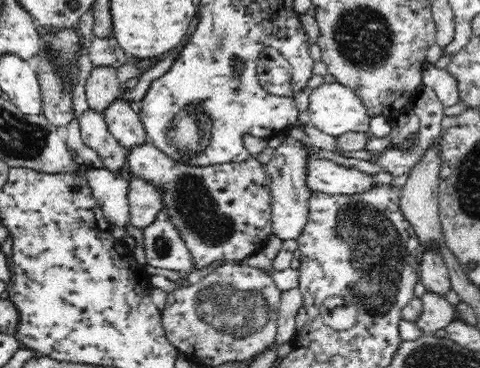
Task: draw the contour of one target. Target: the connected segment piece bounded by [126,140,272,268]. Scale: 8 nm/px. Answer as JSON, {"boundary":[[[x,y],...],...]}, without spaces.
{"boundary":[[[146,140],[127,151],[126,167],[129,174],[140,175],[164,189],[162,210],[170,214],[174,225],[180,230],[198,268],[215,260],[238,260],[246,263],[248,257],[264,248],[266,238],[272,234],[270,177],[264,172],[263,165],[252,157],[241,163],[190,167],[170,158],[151,140]]]}

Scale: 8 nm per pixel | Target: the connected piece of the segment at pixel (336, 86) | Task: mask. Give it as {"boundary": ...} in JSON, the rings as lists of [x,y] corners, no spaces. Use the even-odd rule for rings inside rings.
{"boundary":[[[324,83],[309,93],[309,107],[304,116],[307,123],[330,136],[347,132],[366,132],[370,128],[370,113],[354,89],[338,83]]]}

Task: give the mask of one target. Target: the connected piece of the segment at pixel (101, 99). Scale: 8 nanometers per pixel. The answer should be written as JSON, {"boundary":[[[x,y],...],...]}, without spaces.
{"boundary":[[[93,66],[85,83],[85,95],[89,108],[104,112],[109,104],[120,96],[121,88],[122,83],[116,75],[116,67]]]}

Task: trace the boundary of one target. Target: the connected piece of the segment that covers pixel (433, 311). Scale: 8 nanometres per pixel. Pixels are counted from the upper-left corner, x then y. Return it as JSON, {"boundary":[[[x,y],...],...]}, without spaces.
{"boundary":[[[426,292],[422,297],[423,309],[415,324],[423,335],[434,334],[456,320],[456,307],[444,296]]]}

